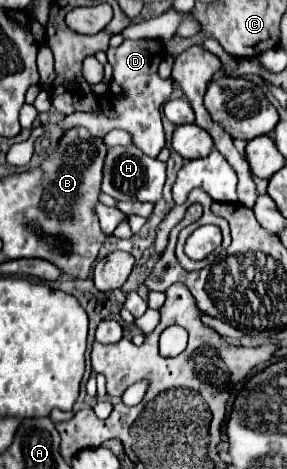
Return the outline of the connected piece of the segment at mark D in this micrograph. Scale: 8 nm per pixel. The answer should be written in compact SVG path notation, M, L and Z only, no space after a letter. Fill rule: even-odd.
M142 38L142 40L124 40L118 48L110 48L108 62L112 64L113 78L110 82L110 98L112 98L112 110L114 118L108 118L104 112L72 112L64 118L62 126L64 130L82 126L92 136L104 138L106 132L112 128L122 128L130 132L134 142L144 150L148 156L158 156L158 152L164 148L164 128L162 128L162 104L172 94L172 78L162 78L156 70L164 58L164 44L162 40Z

